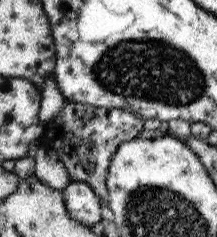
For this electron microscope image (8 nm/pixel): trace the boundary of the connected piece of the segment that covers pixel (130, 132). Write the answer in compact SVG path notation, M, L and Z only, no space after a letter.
M66 99L62 102L62 107L58 117L44 124L43 132L39 135L37 142L39 145L46 146L46 149L56 148L58 157L68 171L69 181L88 184L93 194L98 196L98 199L102 199L106 206L108 200L105 174L113 152L121 142L138 136L137 134L143 130L143 122L121 109L100 110Z

